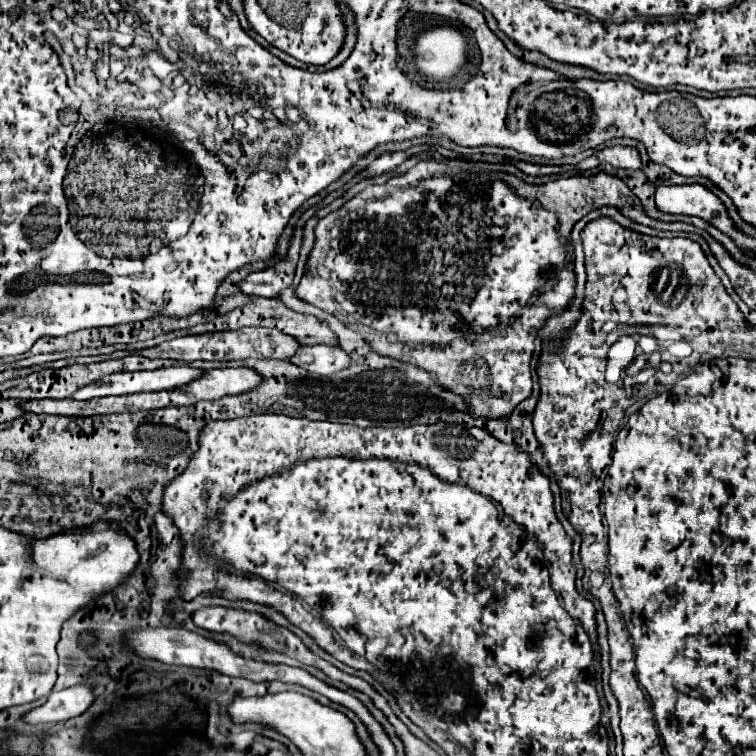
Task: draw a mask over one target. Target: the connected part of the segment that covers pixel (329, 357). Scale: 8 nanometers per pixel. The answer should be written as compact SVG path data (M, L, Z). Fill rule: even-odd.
M332 345L298 347L296 355L288 361L316 375L330 375L336 371L342 371L350 363L348 355L340 347L332 347Z

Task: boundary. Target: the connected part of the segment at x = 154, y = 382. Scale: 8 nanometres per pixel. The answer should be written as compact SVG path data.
M176 365L156 371L134 371L134 373L112 373L106 375L82 389L78 389L72 399L88 401L96 397L108 395L128 395L128 393L142 393L142 391L164 391L172 387L180 387L190 383L202 375L202 369L192 369L188 365Z

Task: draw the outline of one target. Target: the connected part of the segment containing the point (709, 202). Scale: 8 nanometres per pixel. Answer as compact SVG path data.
M674 185L674 187L658 187L656 189L656 209L670 215L694 215L708 223L712 223L716 229L720 229L724 235L732 237L746 237L742 231L738 231L728 213L726 207L720 203L720 199L708 191L702 185Z

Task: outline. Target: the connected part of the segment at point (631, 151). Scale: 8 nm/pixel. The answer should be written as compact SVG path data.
M622 145L606 147L606 149L598 151L596 157L600 163L608 163L612 167L622 167L622 169L640 169L642 167L640 155L634 147L622 147Z

